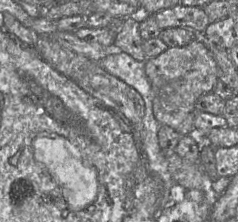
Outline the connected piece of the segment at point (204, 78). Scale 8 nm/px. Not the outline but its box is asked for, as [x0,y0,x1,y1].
[144,37,218,135]

